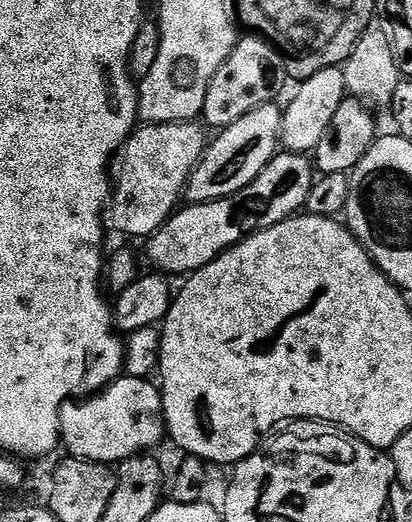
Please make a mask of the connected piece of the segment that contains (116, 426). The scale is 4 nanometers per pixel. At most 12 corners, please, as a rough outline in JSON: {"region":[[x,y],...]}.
{"region":[[118,377],[61,406],[75,459],[119,465],[167,435],[161,388]]}

